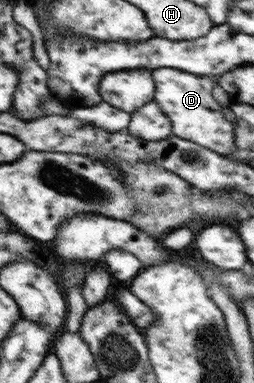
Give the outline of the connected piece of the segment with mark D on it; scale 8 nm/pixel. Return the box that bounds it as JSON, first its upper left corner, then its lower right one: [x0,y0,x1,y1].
[152,68,235,154]

